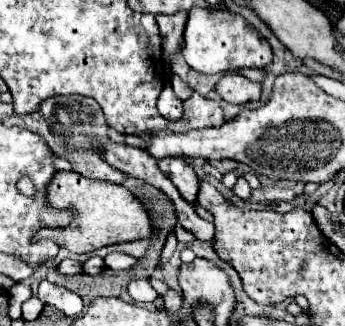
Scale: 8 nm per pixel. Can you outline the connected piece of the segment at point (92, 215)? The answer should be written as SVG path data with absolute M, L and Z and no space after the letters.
M58 171L52 183L48 185L48 203L58 209L72 209L74 221L64 229L38 231L32 239L33 242L47 238L60 247L70 249L72 253L90 253L92 249L100 249L104 245L150 239L152 235L152 221L148 211L144 209L142 201L136 195L132 195L124 185L88 179L74 171Z

